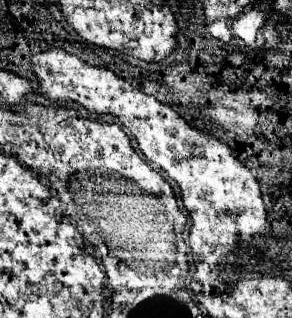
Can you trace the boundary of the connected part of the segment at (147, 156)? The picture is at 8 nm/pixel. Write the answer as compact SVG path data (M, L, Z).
M58 47L34 55L32 71L38 77L40 93L58 103L58 107L64 101L76 101L90 115L112 115L120 121L119 127L128 135L134 151L171 184L178 207L187 218L184 241L189 240L190 231L190 247L196 255L206 255L208 261L214 261L230 253L238 243L270 233L260 185L224 141L192 127L172 107L132 87L110 69L86 65Z

